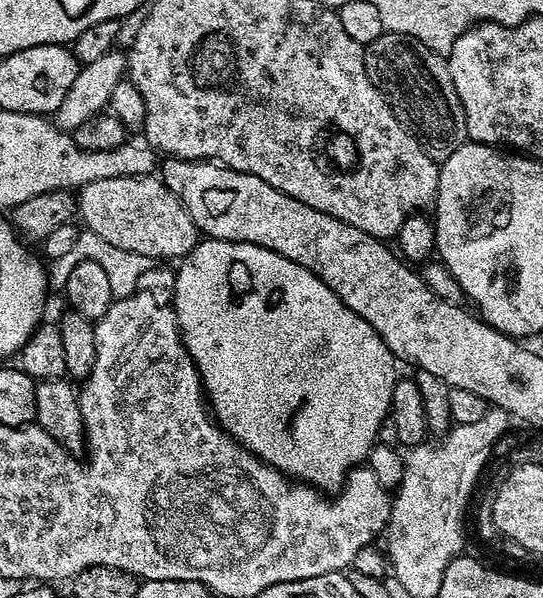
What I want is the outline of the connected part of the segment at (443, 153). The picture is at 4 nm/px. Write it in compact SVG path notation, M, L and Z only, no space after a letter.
M384 31L374 42L366 45L363 61L365 70L381 90L383 97L389 102L393 114L398 118L403 127L423 145L424 150L437 162L445 161L453 150L457 150L462 144L468 143L467 127L465 126L465 114L461 102L457 98L457 90L453 90L453 78L449 78L446 59L440 53L426 48L421 42L417 42L404 32Z

